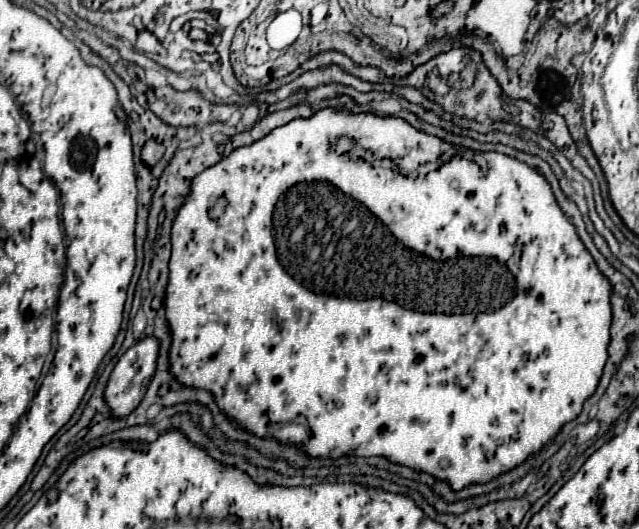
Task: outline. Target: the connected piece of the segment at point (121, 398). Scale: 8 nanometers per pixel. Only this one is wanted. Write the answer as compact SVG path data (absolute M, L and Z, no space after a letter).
M155 337L141 339L139 343L135 343L121 355L121 359L117 361L117 365L107 381L107 387L105 387L105 403L111 409L111 415L115 419L127 417L137 409L137 405L141 403L141 399L149 387L149 381L153 377L155 361L157 361L157 339Z

